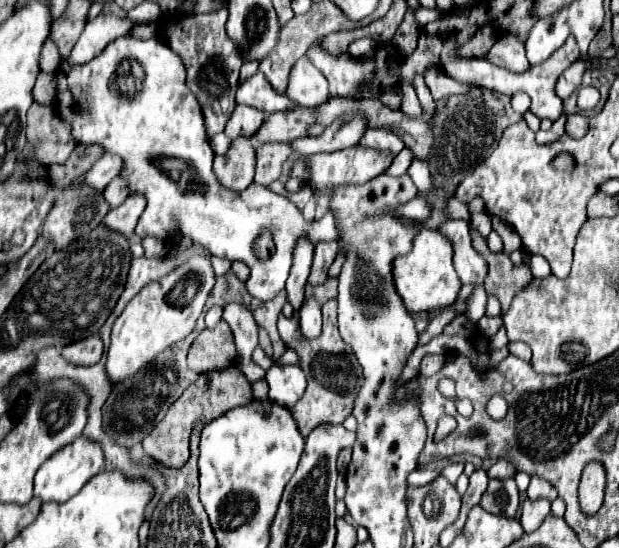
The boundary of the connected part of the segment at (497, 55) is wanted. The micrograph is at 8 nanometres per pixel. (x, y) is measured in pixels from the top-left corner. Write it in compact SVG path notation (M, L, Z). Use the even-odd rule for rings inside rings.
M499 34L497 42L481 56L495 66L503 66L511 72L525 72L529 62L523 58L523 42L513 34Z

